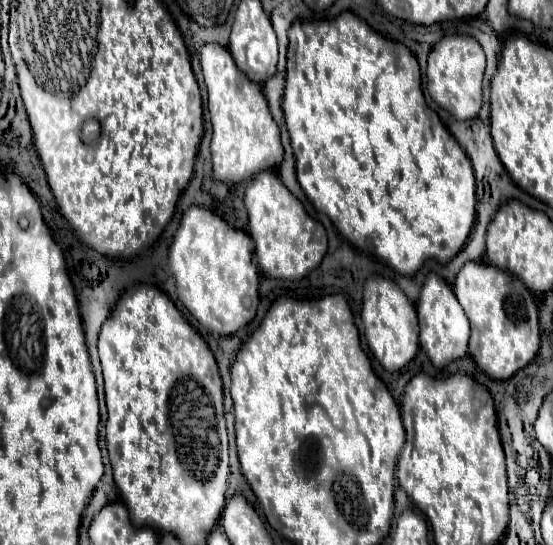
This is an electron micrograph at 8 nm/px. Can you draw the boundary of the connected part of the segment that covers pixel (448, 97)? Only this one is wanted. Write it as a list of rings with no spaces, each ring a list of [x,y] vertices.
[[[457,34],[445,36],[429,52],[427,92],[441,108],[451,112],[455,118],[459,120],[477,118],[483,104],[481,94],[483,70],[485,70],[485,54],[481,44],[473,36],[457,36]]]

